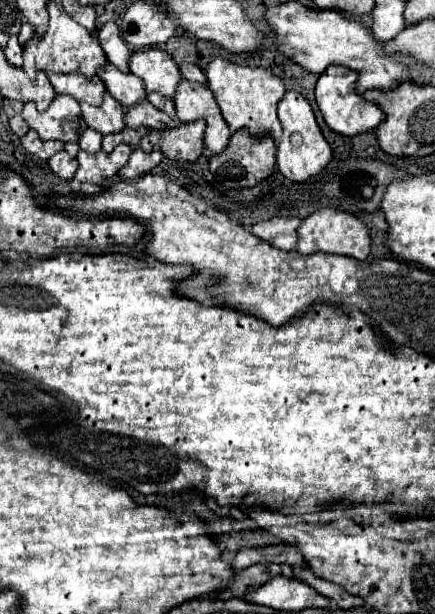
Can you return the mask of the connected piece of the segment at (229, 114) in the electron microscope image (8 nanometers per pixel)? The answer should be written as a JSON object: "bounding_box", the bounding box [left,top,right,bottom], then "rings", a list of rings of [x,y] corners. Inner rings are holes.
{"bounding_box":[204,57,286,141],"rings":[[[214,57],[208,63],[208,67],[204,69],[204,73],[208,79],[208,87],[216,95],[222,117],[230,127],[230,133],[236,133],[238,129],[246,127],[254,137],[268,135],[274,141],[280,139],[282,127],[280,127],[278,115],[276,115],[276,105],[282,99],[282,95],[286,93],[286,87],[280,77],[272,75],[270,69],[236,65],[224,57]]]}

